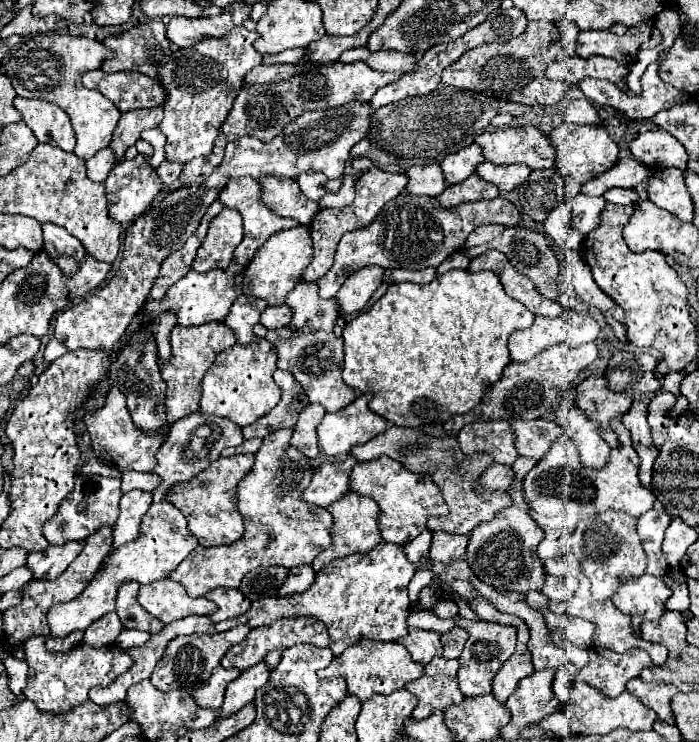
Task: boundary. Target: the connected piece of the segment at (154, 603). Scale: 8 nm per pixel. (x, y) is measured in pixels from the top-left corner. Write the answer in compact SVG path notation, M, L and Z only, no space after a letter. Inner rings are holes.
M170 578L140 586L138 602L144 610L148 610L164 624L192 614L210 616L216 610L216 606L208 598L190 598L184 586Z

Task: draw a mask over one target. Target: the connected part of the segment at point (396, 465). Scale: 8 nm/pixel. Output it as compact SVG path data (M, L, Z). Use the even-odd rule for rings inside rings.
M380 456L376 460L360 462L358 466L354 466L352 478L350 478L350 490L360 496L372 498L380 506L382 538L384 538L384 542L392 542L398 546L408 544L422 530L426 530L428 518L444 516L448 512L442 492L438 490L438 486L432 482L432 478L428 474L410 472L402 462L388 458L388 456Z

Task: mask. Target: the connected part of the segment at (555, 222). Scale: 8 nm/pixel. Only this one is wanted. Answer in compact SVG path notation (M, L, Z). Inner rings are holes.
M562 202L558 204L554 210L548 212L546 220L544 220L544 230L548 236L554 238L554 242L562 244L568 236L568 230L570 230L570 202Z

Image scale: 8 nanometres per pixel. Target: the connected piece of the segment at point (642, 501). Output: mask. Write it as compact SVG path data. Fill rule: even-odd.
M614 420L614 430L622 442L622 448L612 450L610 462L602 470L586 470L578 462L574 442L570 442L570 438L562 434L550 446L546 458L542 458L542 462L538 462L526 474L524 478L526 502L530 504L532 518L540 522L544 530L544 540L538 544L538 556L542 562L564 554L566 536L570 536L576 530L576 524L586 516L616 510L640 518L644 512L654 508L656 496L652 494L650 488L644 488L638 478L640 458L632 446L630 432L624 428L620 420Z

